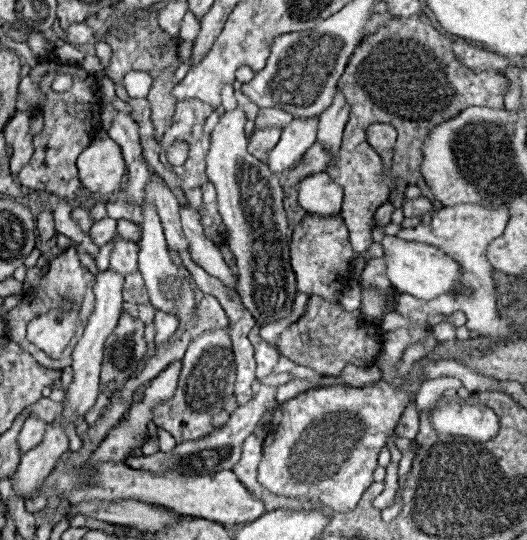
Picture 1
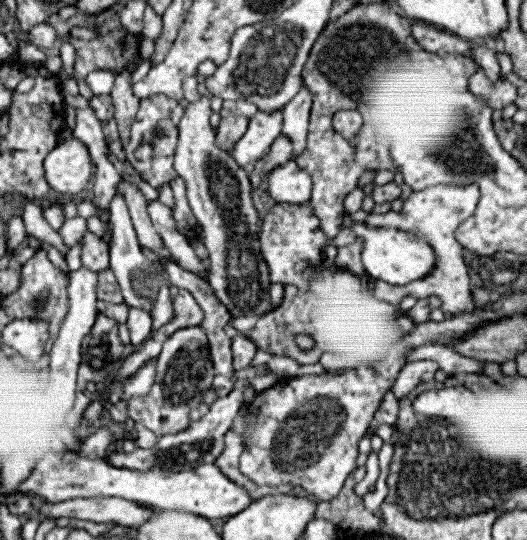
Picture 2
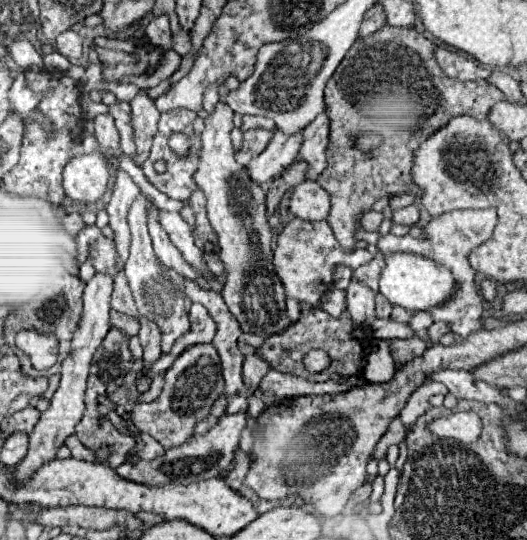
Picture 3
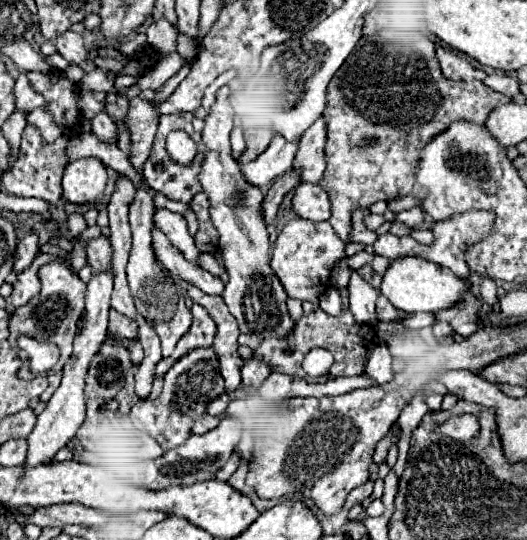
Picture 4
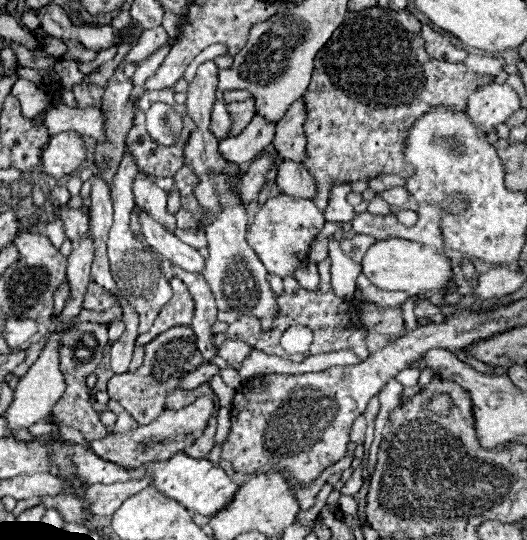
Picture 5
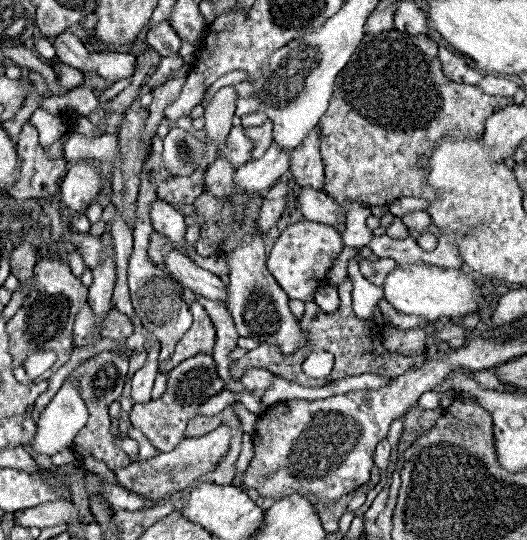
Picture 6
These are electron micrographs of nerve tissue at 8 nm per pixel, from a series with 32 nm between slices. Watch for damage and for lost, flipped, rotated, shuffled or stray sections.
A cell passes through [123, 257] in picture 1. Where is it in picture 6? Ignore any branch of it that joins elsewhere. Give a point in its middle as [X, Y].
[92, 250]

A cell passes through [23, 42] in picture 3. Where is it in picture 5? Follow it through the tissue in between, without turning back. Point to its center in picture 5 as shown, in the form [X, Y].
[7, 27]

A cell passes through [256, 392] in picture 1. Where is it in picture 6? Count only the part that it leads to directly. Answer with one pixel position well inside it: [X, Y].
[160, 477]

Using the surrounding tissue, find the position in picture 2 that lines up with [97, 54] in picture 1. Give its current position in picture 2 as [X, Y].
[59, 54]

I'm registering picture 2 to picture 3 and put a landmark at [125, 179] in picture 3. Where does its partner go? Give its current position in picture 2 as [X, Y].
[106, 170]

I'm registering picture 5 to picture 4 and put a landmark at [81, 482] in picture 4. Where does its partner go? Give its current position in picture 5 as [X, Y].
[57, 454]

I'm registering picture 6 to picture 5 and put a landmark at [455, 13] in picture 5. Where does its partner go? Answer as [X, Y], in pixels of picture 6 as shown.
[471, 35]

